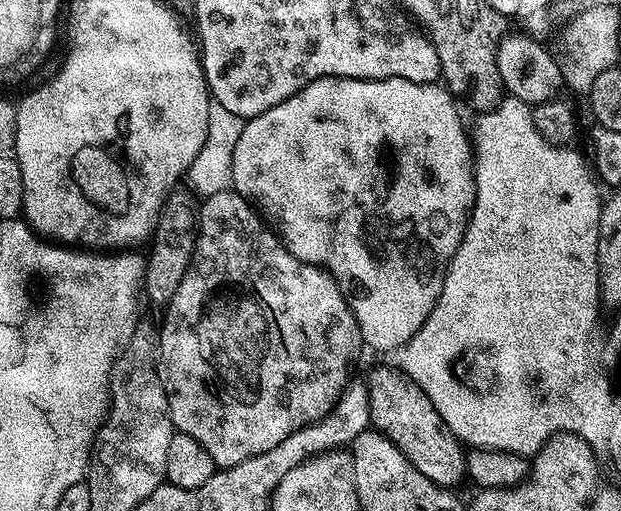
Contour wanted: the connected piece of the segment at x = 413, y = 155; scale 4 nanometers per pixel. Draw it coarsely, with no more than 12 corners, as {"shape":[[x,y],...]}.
{"shape":[[318,77],[231,184],[402,350],[475,206],[442,84]]}

